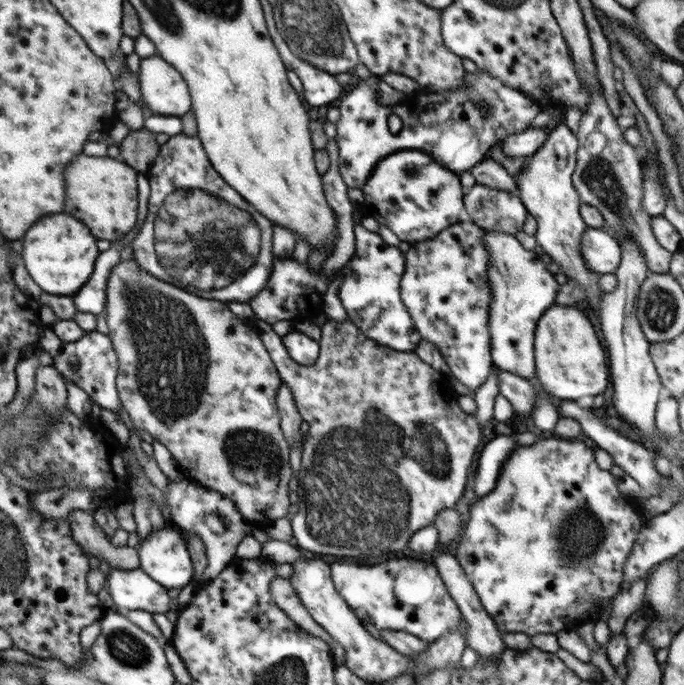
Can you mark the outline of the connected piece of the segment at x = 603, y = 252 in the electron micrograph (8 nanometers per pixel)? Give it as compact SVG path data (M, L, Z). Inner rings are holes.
M586 228L580 239L580 254L598 276L615 273L621 263L620 245L606 229Z

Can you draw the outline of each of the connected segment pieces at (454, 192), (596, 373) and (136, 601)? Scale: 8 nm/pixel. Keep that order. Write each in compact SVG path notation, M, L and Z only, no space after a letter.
M400 150L383 158L375 166L361 193L358 207L362 216L376 219L380 225L392 230L398 239L404 242L415 243L434 238L435 235L442 233L442 230L465 218L463 196L466 194L466 189L461 185L459 175L419 150Z
M553 304L539 318L534 339L536 377L542 388L561 400L596 396L608 386L609 364L606 350L592 328L590 319L575 306Z
M112 568L106 586L118 610L146 610L152 614L178 611L178 602L168 595L168 589L140 568Z

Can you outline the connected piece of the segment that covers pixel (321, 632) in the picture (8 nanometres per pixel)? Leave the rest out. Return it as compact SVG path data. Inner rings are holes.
M277 576L270 585L273 601L302 629L321 638L328 646L333 644L333 638L323 629L301 603L300 597L288 579Z

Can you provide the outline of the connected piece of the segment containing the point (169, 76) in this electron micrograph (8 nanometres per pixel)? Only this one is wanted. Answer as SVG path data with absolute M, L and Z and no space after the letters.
M158 54L141 59L139 81L146 110L154 115L181 117L191 110L187 82Z

